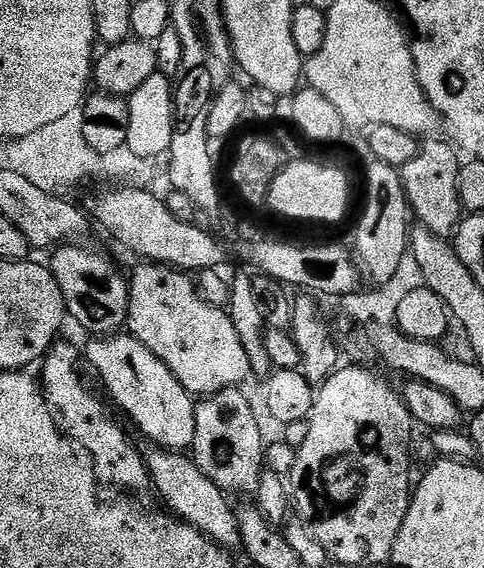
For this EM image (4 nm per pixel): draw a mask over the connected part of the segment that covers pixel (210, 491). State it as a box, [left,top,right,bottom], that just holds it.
[141,443,242,551]

